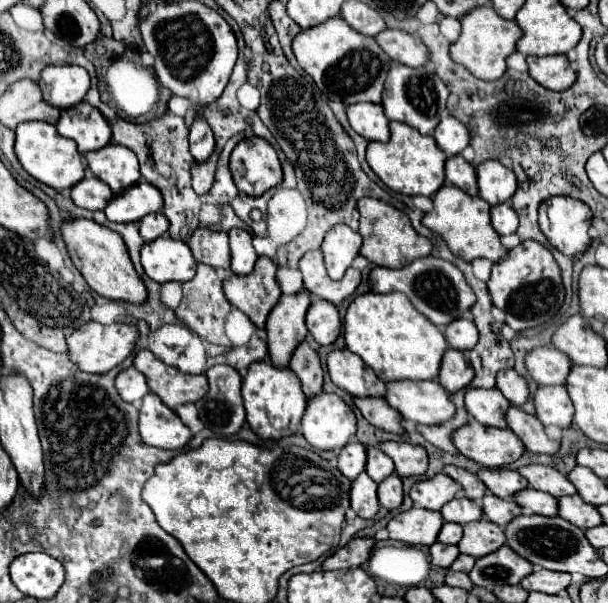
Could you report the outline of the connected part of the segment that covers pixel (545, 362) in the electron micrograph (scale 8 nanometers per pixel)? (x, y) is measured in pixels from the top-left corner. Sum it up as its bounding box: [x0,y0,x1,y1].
[527,345,573,385]

